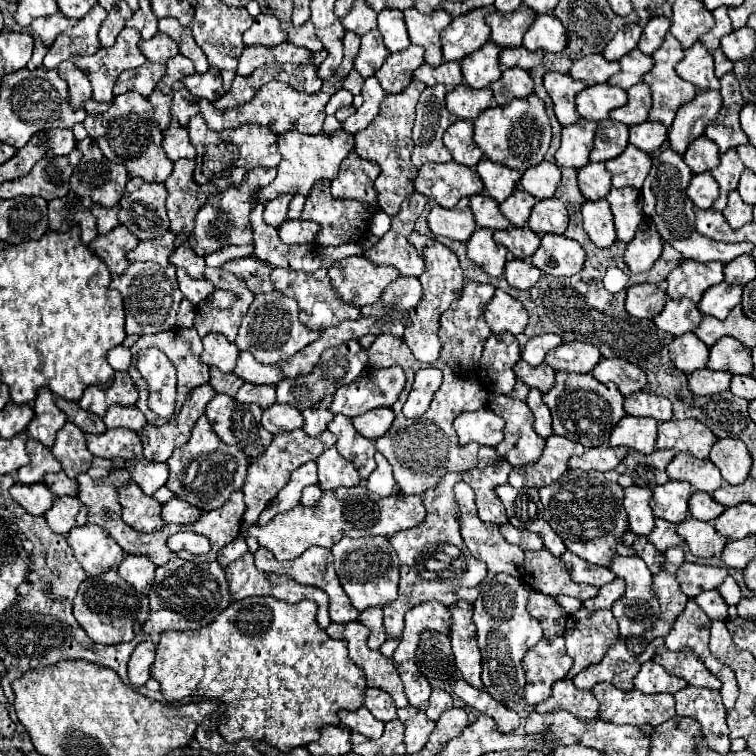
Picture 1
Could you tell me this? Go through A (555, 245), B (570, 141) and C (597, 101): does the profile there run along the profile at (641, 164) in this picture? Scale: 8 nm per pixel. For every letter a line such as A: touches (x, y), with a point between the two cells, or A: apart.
A: apart
B: apart
C: apart

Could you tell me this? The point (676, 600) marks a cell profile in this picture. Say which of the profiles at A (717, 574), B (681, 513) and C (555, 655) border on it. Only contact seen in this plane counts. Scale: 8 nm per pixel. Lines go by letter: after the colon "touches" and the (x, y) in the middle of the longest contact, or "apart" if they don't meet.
A: touches (678, 582)
B: apart
C: apart

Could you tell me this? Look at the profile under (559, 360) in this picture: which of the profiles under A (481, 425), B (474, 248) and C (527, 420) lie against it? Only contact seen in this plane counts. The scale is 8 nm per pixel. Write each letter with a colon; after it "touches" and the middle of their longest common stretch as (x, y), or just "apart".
A: apart
B: apart
C: apart

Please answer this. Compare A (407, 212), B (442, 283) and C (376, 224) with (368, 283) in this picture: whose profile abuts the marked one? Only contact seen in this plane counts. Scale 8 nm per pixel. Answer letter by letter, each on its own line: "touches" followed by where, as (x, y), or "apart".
A: touches (382, 265)
B: apart
C: apart

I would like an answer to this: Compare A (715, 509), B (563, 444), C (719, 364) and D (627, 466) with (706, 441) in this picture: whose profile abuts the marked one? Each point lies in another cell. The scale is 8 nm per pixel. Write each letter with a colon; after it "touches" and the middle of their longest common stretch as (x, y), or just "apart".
A: apart
B: apart
C: apart
D: touches (666, 449)

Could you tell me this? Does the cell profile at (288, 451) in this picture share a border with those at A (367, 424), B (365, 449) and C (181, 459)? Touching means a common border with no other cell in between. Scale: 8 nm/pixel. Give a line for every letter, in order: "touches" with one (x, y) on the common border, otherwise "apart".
A: apart
B: touches (334, 435)
C: touches (246, 475)

